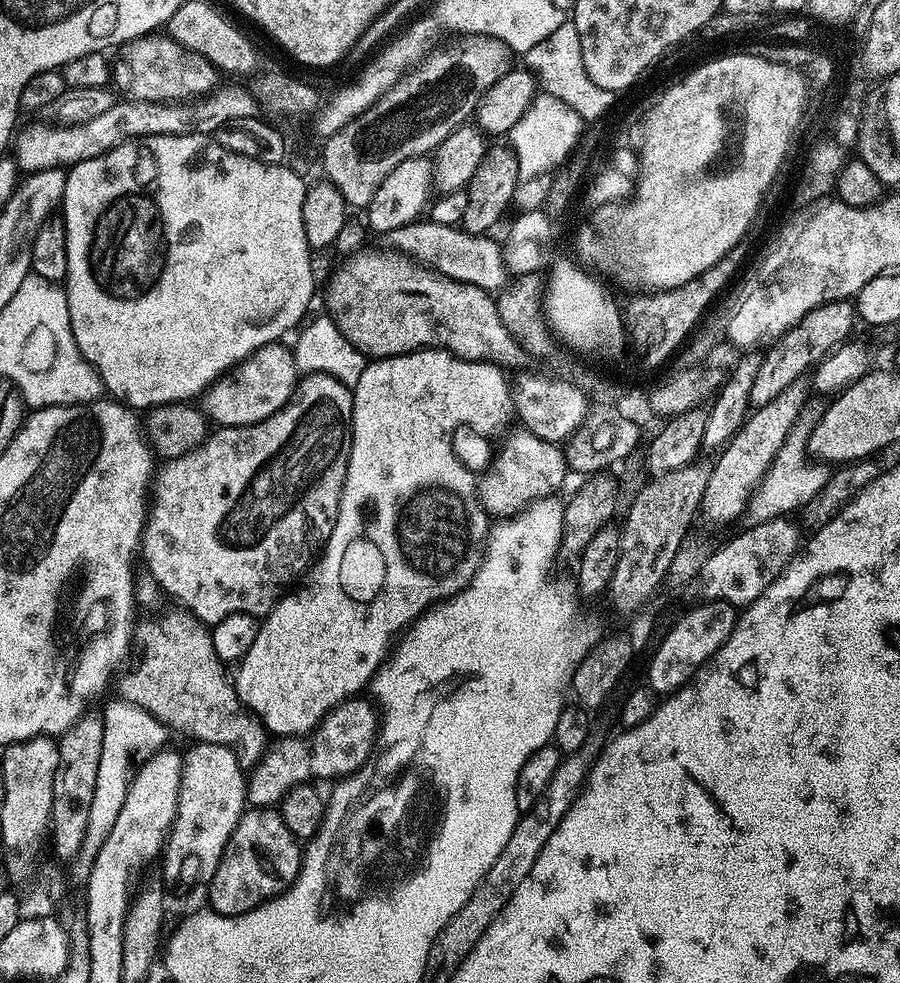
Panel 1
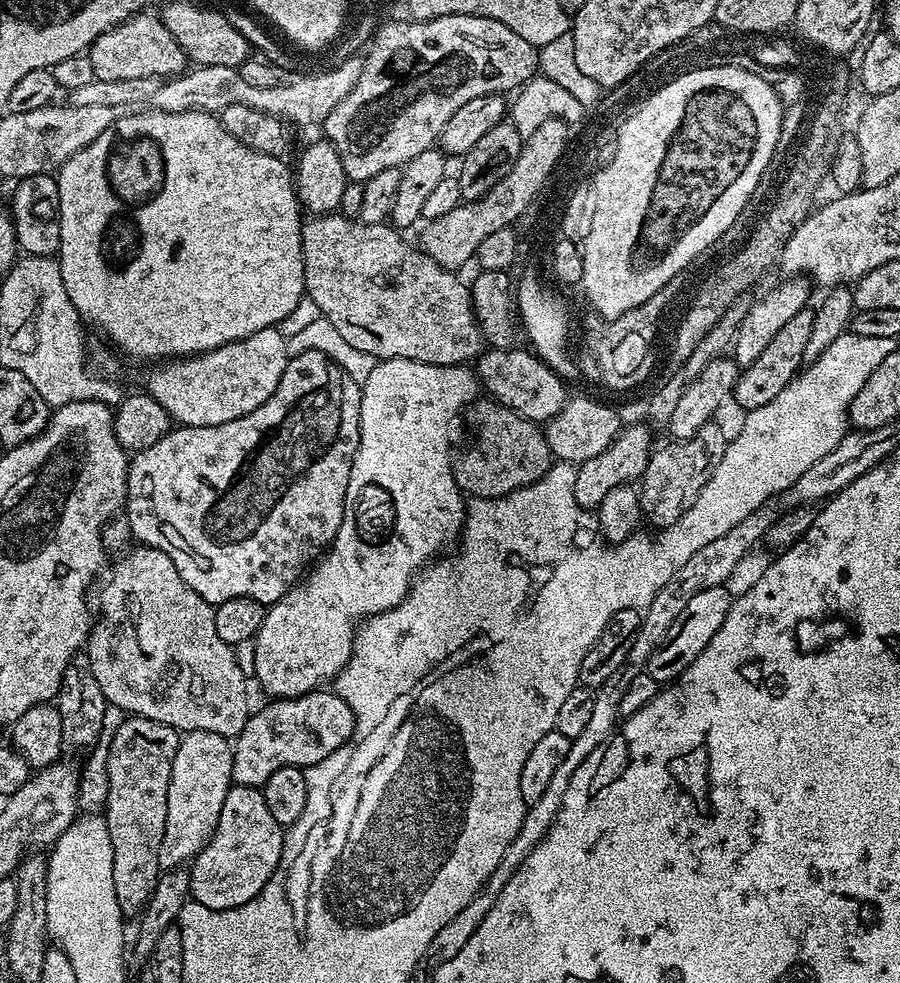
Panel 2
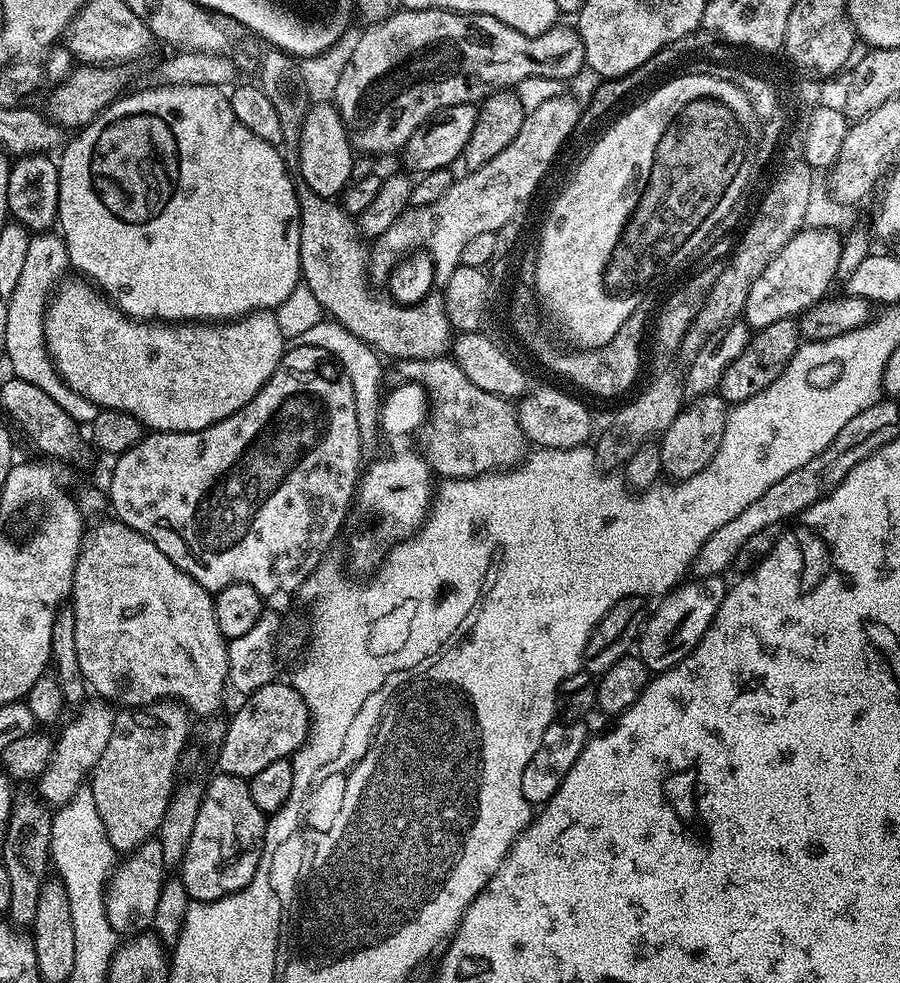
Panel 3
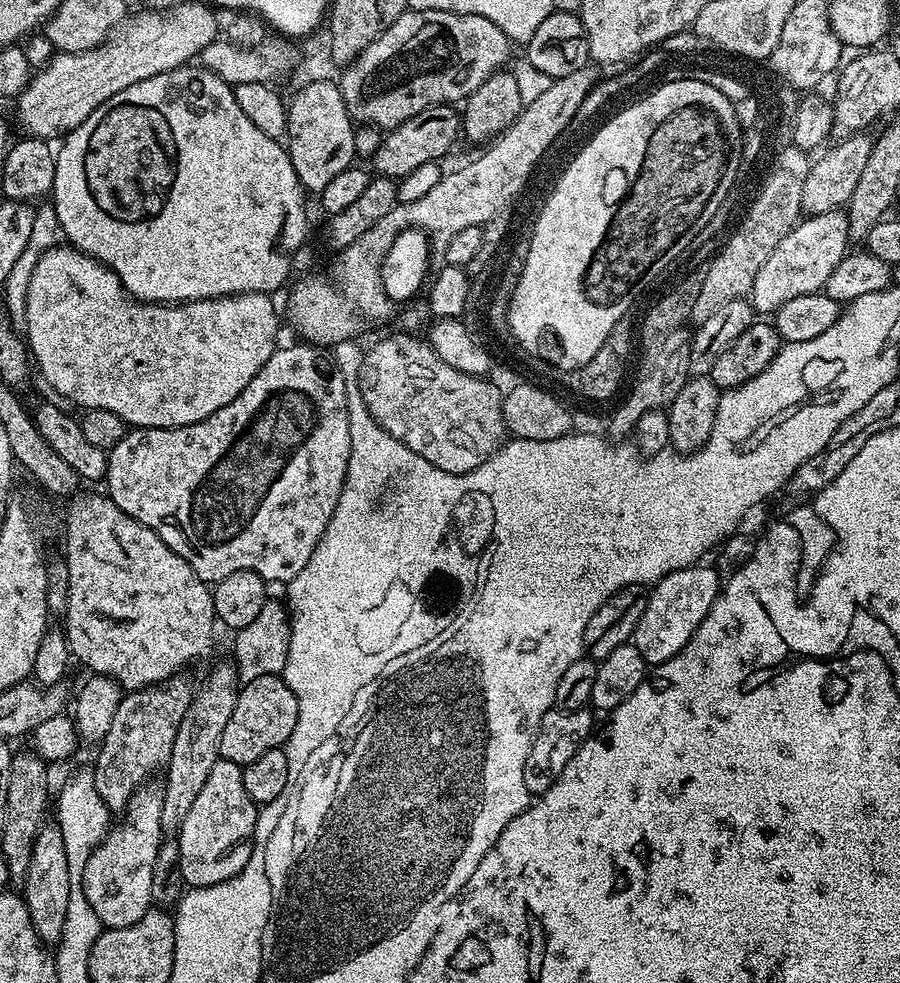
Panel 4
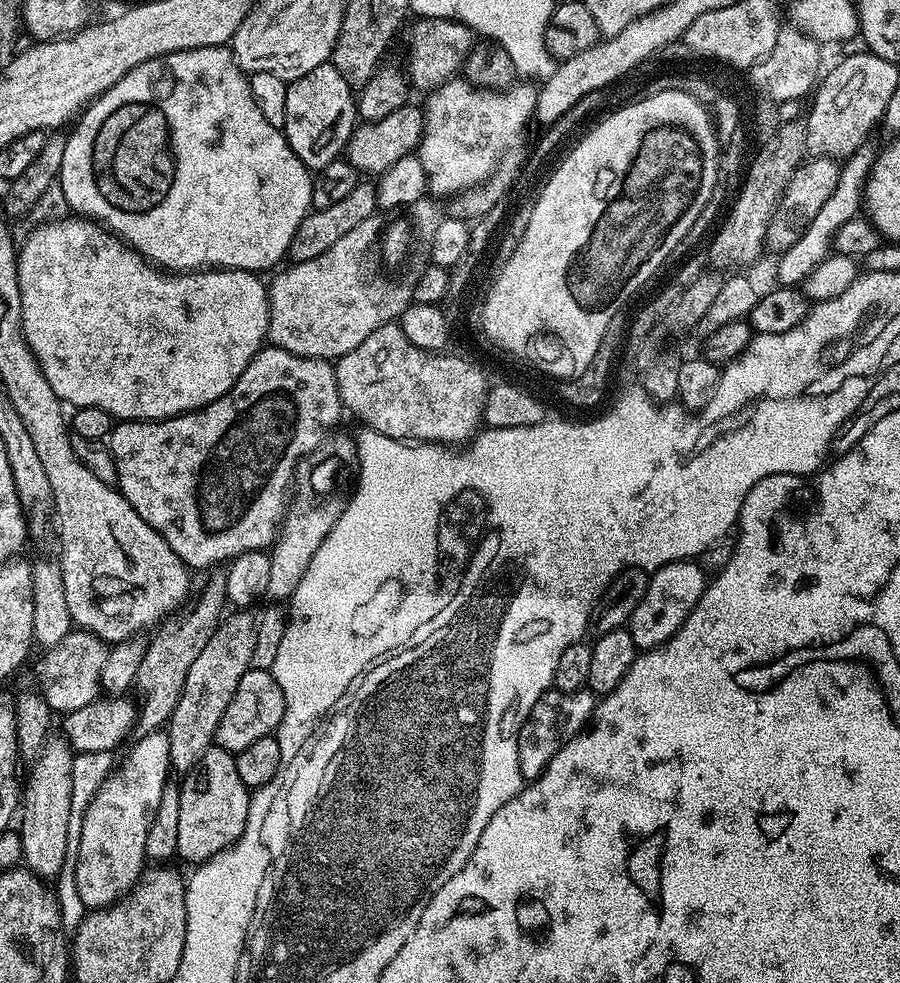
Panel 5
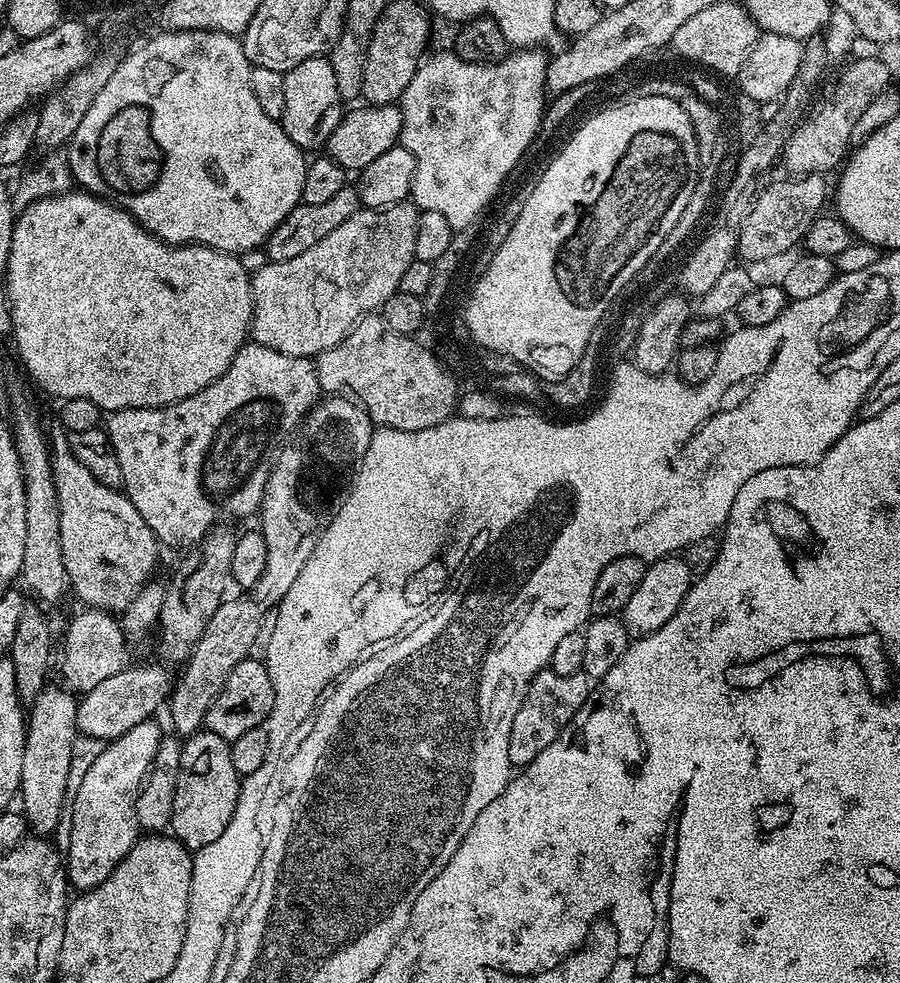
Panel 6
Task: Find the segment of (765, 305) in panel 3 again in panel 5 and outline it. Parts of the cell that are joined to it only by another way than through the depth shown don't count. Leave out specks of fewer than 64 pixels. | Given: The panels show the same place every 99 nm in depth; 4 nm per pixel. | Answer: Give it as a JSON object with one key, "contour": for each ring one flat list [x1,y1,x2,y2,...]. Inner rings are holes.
{"contour":[[869,140,858,146,854,154,847,157,841,165,838,184,831,196,821,207,814,220,803,232,801,238,790,248,783,251,777,259,778,280,784,286,796,286,803,283,821,264,828,255,831,255,837,232,852,218,859,215,864,199,864,187,867,184,868,175,876,164,879,155,879,147,876,148,875,141]]}

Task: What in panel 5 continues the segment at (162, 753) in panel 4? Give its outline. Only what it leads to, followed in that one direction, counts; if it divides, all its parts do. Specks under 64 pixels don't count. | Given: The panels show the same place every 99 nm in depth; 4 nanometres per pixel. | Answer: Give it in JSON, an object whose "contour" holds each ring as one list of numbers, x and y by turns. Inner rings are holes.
{"contour":[[220,570,213,571,209,576,212,577,205,582,200,597,191,601,192,609,190,604,187,610,159,625,155,633,157,636,152,641,147,641,142,666,138,666,134,685,134,692,140,695,134,724,137,729,141,728,141,733,154,732,167,725,174,714,174,706,178,706,178,698,182,698,182,686,186,686,186,674,190,674,190,665,196,661,198,653,206,647,206,642,210,642,222,623,224,608,228,604,225,596,226,578]]}

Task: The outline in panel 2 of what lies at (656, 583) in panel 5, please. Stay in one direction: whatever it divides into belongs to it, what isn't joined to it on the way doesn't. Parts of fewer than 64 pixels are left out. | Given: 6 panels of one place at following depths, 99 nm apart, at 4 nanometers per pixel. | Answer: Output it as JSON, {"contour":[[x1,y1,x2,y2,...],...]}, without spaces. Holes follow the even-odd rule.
{"contour":[[724,586,698,590,698,594,690,598,690,603,682,609,682,614,674,618,674,626,666,630,666,638,662,638,658,650,650,654,646,669,650,678,654,678,662,686,674,681,682,674,682,670,686,670,686,666,690,666,690,662,694,662,694,658,698,658,698,654,702,654,702,650,706,650,706,642,710,642,710,638,718,634,718,626,726,622,726,614,734,599,733,593,728,593,728,590]]}

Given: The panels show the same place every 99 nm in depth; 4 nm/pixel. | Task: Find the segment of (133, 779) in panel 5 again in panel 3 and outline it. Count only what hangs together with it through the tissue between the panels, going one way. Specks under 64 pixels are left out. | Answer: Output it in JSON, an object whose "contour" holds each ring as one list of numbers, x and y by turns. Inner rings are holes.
{"contour":[[156,838,146,841,125,860,128,861,120,869,117,867,111,873,112,881,106,884,104,905,112,932,120,935,120,938,131,938,147,933,151,929,154,910,158,906,158,894,162,894,164,889,166,869,162,862,162,846]]}

